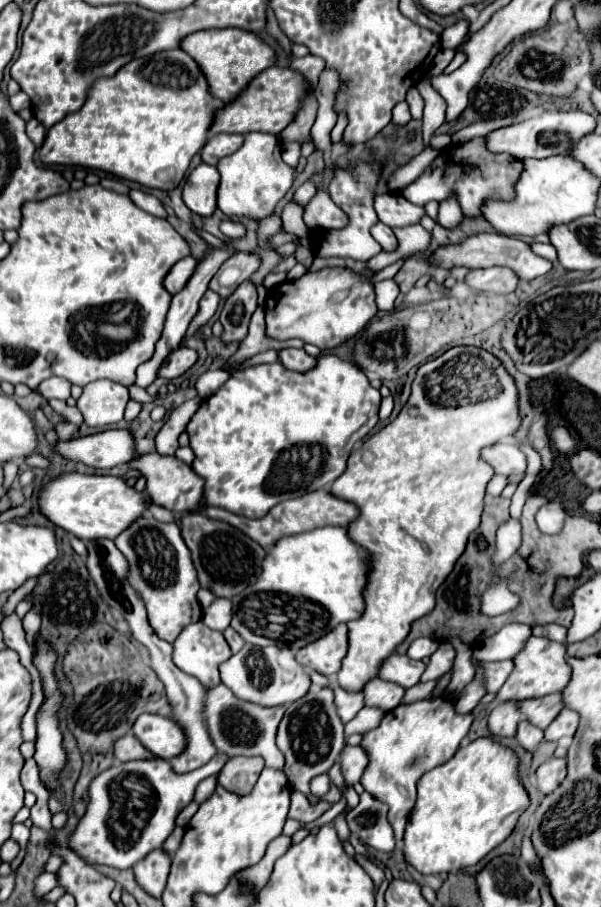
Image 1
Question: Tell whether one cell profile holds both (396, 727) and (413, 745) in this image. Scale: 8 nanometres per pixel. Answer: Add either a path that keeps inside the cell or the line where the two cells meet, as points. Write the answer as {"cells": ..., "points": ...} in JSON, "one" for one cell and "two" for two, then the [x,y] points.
{"cells":"one","points":[[405,736]]}

